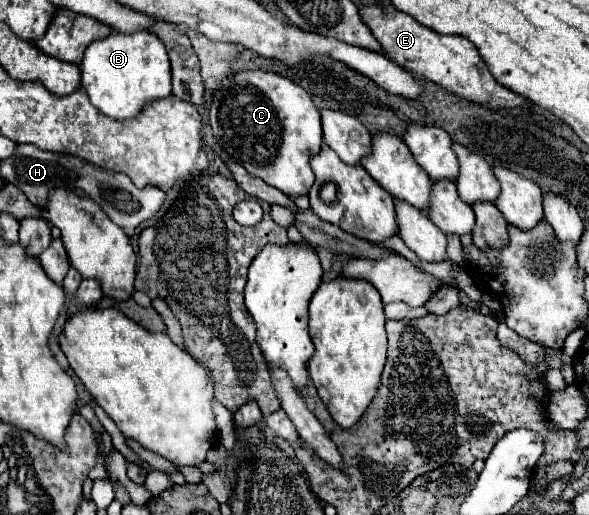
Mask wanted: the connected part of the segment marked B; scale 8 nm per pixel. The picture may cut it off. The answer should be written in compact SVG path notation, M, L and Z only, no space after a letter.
M111 32L105 40L85 50L79 68L81 88L87 92L91 104L115 120L135 118L149 102L171 94L171 64L165 46L153 32Z

